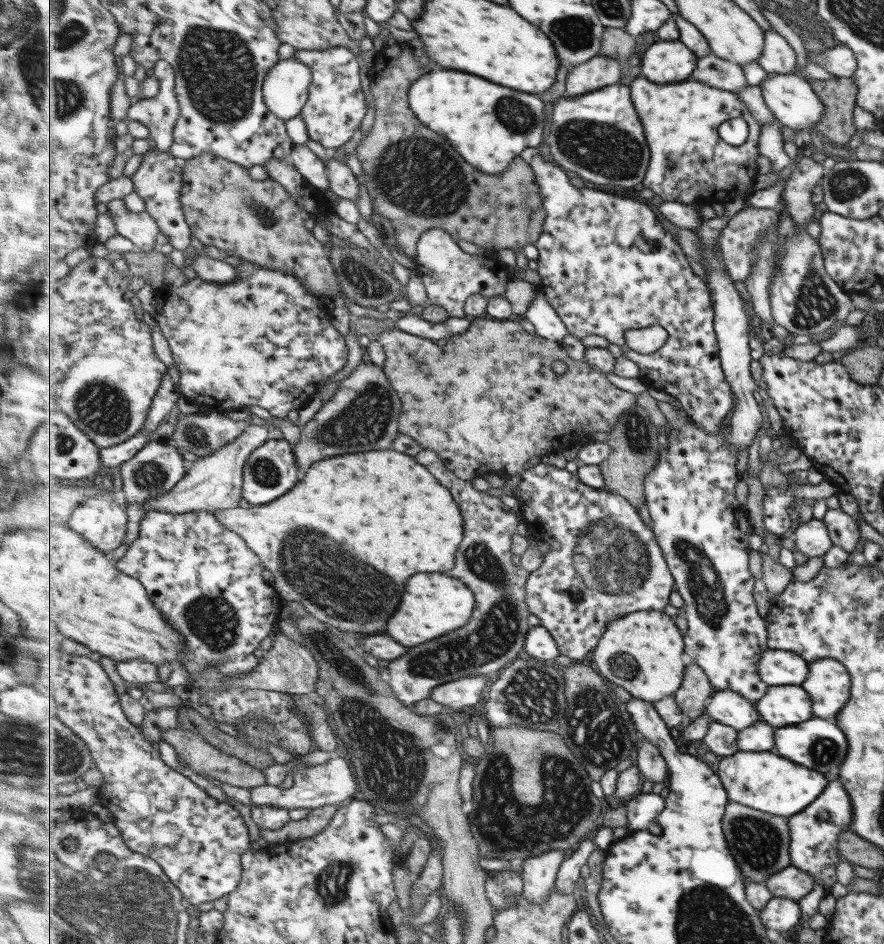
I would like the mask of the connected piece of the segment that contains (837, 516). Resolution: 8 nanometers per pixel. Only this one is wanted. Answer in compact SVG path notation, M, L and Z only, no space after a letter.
M828 509L822 517L832 546L840 546L845 552L853 552L857 541L862 538L859 528L850 515L841 509Z

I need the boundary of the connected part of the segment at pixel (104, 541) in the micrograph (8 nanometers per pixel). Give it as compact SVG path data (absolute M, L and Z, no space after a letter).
M112 492L82 502L71 515L69 526L95 548L109 554L124 542L128 531L128 509L116 502Z

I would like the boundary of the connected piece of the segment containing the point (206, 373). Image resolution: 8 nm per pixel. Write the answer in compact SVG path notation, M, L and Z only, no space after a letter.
M242 260L241 266L237 266L239 278L233 282L217 283L202 280L196 277L180 287L163 286L155 294L157 296L157 311L155 322L159 324L162 335L170 346L173 360L181 372L181 390L183 396L191 398L197 404L209 404L209 406L228 407L240 409L247 406L260 406L265 408L272 416L285 419L291 410L299 410L301 406L309 402L320 388L321 379L327 380L342 372L348 365L349 347L346 338L333 326L333 316L326 306L319 304L319 296L312 293L308 286L297 276L285 274L281 270L267 270L253 262Z

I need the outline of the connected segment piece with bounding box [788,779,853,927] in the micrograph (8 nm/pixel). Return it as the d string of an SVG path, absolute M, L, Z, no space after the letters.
M835 779L827 783L821 796L811 801L807 808L791 817L788 822L790 835L790 855L792 865L799 867L813 879L813 888L807 891L807 896L798 900L802 906L802 919L799 927L806 927L811 916L817 914L817 904L825 895L829 894L828 888L836 881L835 865L839 862L837 856L837 839L840 832L847 831L851 824L851 805L849 797L842 784Z

